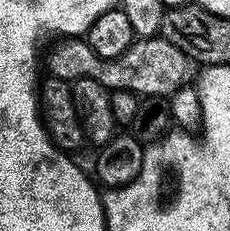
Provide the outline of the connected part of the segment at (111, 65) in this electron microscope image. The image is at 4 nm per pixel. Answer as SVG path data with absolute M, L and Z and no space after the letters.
M162 35L133 40L132 45L114 59L99 57L83 36L53 40L50 48L52 50L48 53L47 72L69 83L89 77L98 79L98 83L102 83L110 91L121 89L144 99L168 99L189 80L190 58L178 51L178 47L174 47L174 43L170 43Z

